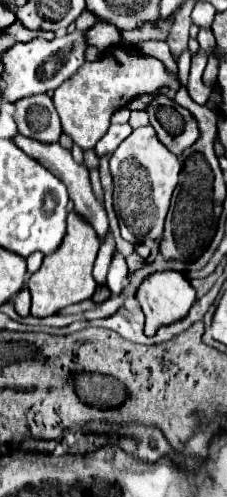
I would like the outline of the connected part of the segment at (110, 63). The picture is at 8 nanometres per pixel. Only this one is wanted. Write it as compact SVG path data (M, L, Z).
M115 44L109 50L101 52L99 60L85 62L71 80L63 82L53 94L55 110L61 118L63 132L71 136L71 140L83 150L95 148L97 140L107 132L111 114L141 94L155 94L161 86L169 86L173 78L167 74L161 60L153 56L145 56L135 46Z

